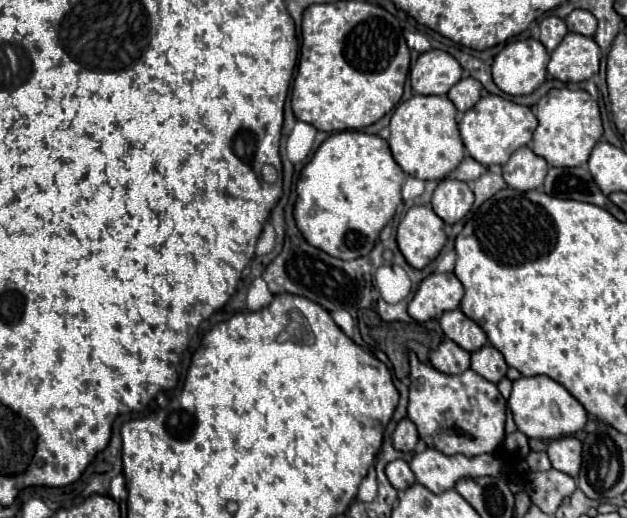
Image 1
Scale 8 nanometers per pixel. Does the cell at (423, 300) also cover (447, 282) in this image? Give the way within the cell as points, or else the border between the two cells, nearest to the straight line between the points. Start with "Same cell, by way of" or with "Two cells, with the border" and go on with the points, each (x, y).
Same cell, by way of (428, 282)

